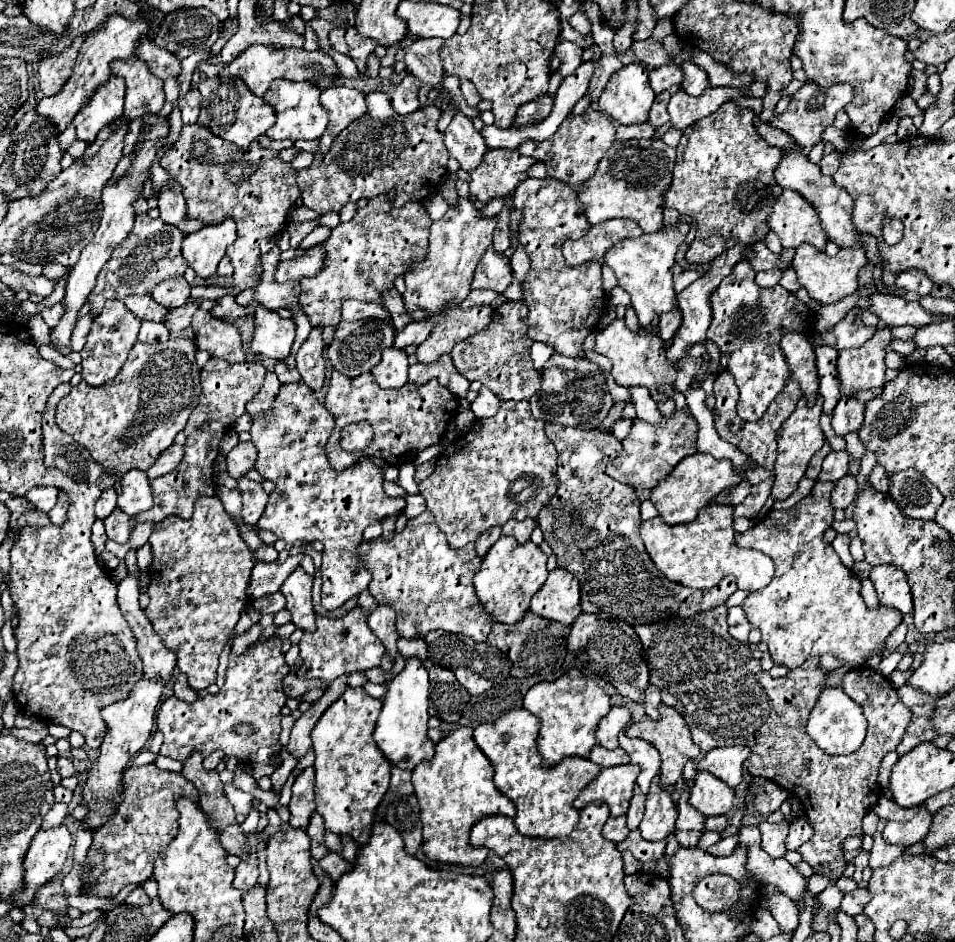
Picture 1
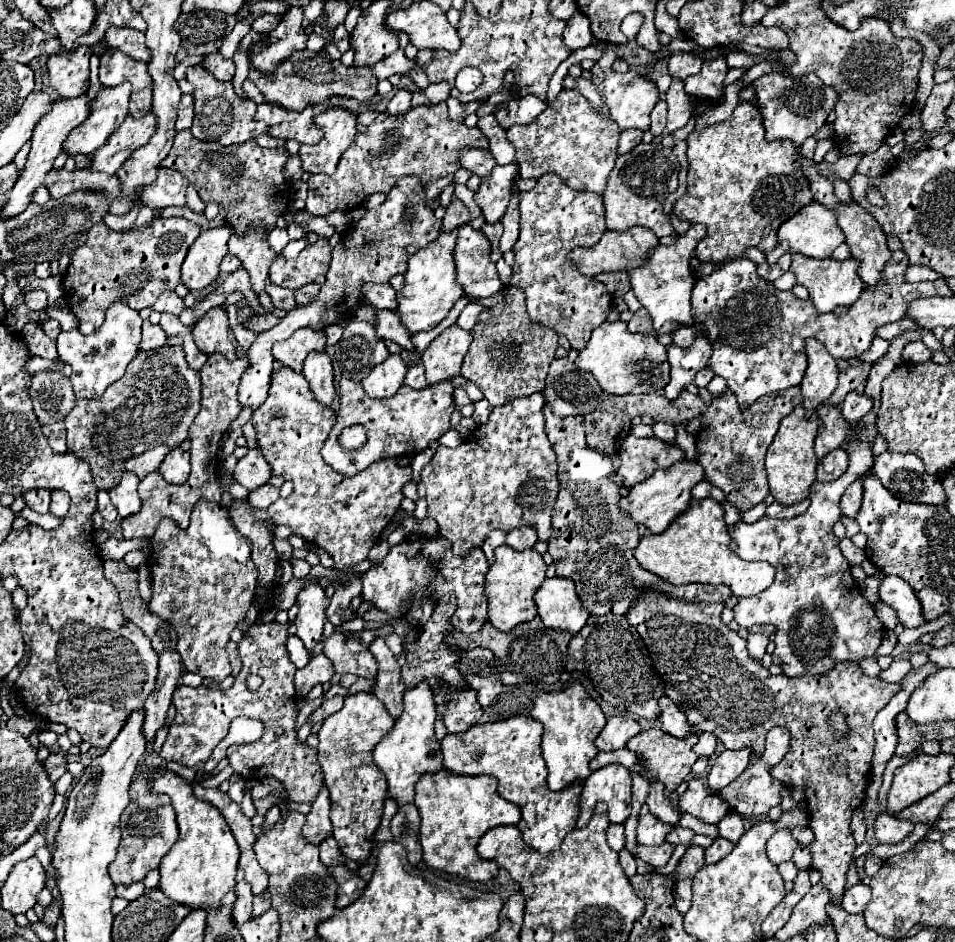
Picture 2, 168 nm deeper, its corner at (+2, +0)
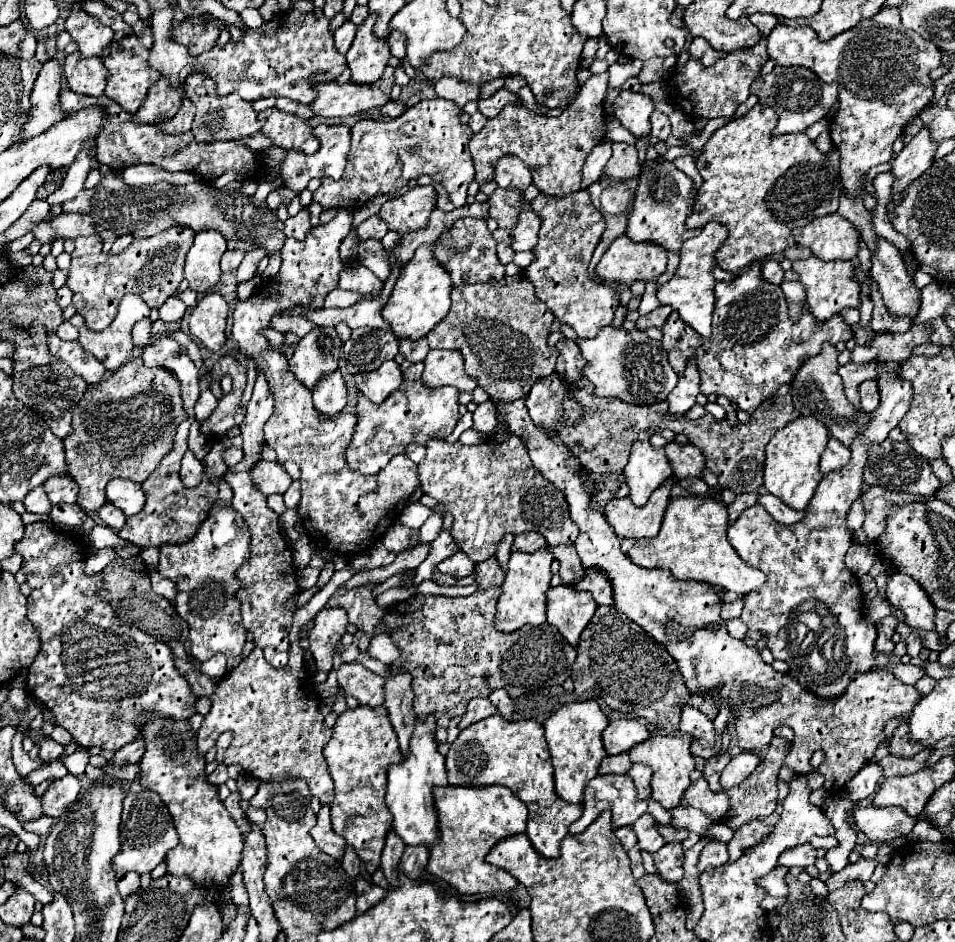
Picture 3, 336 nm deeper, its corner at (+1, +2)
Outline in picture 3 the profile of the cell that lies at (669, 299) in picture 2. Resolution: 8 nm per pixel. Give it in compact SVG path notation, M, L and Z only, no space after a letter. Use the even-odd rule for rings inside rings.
M706 223L700 231L698 237L692 237L682 243L680 249L680 265L676 273L672 275L670 281L656 285L656 297L662 305L670 305L676 309L682 317L684 323L688 323L694 331L698 331L702 337L710 337L712 333L712 309L714 309L714 283L716 279L712 277L712 267L716 265L714 261L714 251L718 245L726 239L726 227L720 223Z

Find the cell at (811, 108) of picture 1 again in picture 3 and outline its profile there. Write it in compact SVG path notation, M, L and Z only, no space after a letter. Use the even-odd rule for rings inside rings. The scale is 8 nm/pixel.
M774 67L770 75L758 77L752 83L752 93L758 95L760 103L774 107L780 117L778 127L772 131L772 135L784 135L784 133L804 133L812 123L826 117L826 113L838 99L838 85L824 83L806 67L788 67L788 69Z

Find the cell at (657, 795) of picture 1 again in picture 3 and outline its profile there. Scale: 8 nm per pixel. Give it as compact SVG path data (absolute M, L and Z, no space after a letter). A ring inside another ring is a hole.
M650 813L636 819L632 829L634 829L636 837L638 837L638 847L640 849L644 849L648 853L656 853L664 845L662 835L658 833L658 821Z

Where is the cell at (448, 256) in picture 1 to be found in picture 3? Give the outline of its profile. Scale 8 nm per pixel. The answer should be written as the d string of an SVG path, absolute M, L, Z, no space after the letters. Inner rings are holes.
M420 245L416 249L414 257L402 267L394 291L382 309L382 317L390 323L396 337L408 337L412 341L426 337L450 309L450 273L436 261L432 249L432 245Z

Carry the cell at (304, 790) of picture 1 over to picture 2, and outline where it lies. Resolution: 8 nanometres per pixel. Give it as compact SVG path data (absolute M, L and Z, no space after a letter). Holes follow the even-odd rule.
M321 789L321 793L317 795L317 799L313 801L313 809L307 815L307 823L303 827L303 837L315 845L319 845L321 841L325 841L331 835L331 819L329 819L329 809L331 809L331 801L329 801L329 791Z

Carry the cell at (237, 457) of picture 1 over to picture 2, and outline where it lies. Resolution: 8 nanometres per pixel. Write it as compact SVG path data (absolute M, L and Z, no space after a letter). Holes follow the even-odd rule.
M253 449L243 459L239 459L233 475L235 481L239 481L247 491L255 491L261 485L267 485L273 477L273 473L269 471L269 463L265 461L259 449Z

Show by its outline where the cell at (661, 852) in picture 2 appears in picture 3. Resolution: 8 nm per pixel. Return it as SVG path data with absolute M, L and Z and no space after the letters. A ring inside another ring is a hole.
M666 843L652 857L654 857L658 873L664 881L678 883L682 879L682 875L684 875L684 869L682 869L682 863L684 863L682 843Z

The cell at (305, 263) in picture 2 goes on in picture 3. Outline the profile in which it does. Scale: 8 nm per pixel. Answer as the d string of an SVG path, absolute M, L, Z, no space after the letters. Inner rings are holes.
M338 209L330 223L310 229L304 241L286 239L280 251L282 267L278 275L258 287L250 299L238 299L232 325L232 337L236 345L244 355L256 361L258 369L262 369L266 375L270 391L274 393L274 413L264 425L264 439L276 451L278 463L292 461L302 469L302 499L298 503L298 515L304 531L314 545L320 545L320 549L346 557L366 553L376 541L382 539L386 529L398 521L408 497L420 483L416 465L403 453L392 458L383 470L374 475L350 473L342 461L342 453L354 433L354 413L338 413L336 425L332 417L322 415L312 403L310 389L302 385L288 367L288 357L300 337L284 335L286 341L282 351L274 351L268 339L260 335L260 329L268 327L272 315L294 305L308 305L314 309L322 307L324 297L336 289L338 273L344 267L338 247L350 229L352 213Z

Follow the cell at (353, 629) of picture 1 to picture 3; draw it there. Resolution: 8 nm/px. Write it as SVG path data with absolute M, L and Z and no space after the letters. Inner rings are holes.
M344 663L338 669L338 683L348 695L356 697L358 703L378 707L384 703L384 679L368 671L360 663Z

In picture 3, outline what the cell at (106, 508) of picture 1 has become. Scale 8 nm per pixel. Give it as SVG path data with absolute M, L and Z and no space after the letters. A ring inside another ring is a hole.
M110 501L104 503L98 509L98 515L100 515L100 521L104 525L108 525L110 529L114 529L114 531L120 531L124 527L124 523L126 523L126 515L114 503L110 503Z

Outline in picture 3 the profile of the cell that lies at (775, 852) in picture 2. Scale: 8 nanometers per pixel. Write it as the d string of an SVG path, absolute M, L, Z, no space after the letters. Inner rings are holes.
M808 843L786 849L778 859L778 863L786 867L808 867L814 865L814 861L816 861L816 851Z

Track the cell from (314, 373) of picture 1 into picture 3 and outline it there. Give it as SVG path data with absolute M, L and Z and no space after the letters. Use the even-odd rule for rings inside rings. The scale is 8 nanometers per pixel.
M340 369L328 373L326 377L320 377L318 383L312 389L312 399L318 411L324 415L336 415L346 405L346 385L340 375Z

